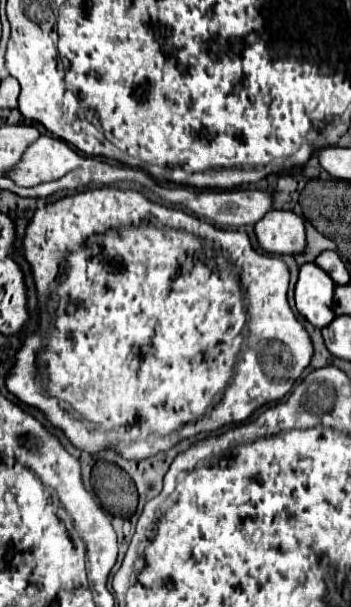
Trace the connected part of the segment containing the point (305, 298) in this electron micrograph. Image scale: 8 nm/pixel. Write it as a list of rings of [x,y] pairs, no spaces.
[[[306,262],[300,266],[294,298],[300,316],[304,316],[312,326],[324,328],[332,322],[332,278],[318,268],[314,262]]]

